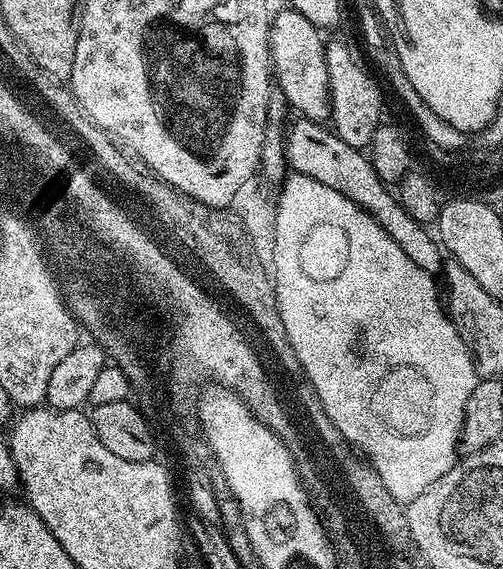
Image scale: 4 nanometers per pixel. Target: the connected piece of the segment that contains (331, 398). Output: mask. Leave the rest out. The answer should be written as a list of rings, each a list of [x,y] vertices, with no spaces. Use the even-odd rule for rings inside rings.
[[[289,174],[284,179],[280,191],[280,203],[275,204],[275,221],[276,232],[274,233],[274,264],[277,274],[277,313],[280,325],[285,327],[285,335],[289,338],[290,345],[299,359],[304,359],[304,368],[309,374],[311,384],[314,389],[319,389],[321,399],[327,406],[327,416],[338,429],[338,433],[342,433],[342,437],[346,437],[346,441],[353,447],[364,447],[368,450],[368,456],[372,457],[372,468],[375,471],[376,479],[390,491],[390,496],[397,500],[401,505],[407,505],[410,501],[414,501],[414,497],[418,497],[418,493],[426,493],[426,489],[430,489],[430,485],[434,485],[434,481],[438,481],[438,477],[442,477],[446,473],[450,473],[450,469],[458,461],[458,444],[460,441],[460,427],[464,423],[464,410],[466,409],[466,401],[470,401],[470,393],[474,393],[478,376],[476,366],[472,364],[470,353],[466,349],[466,345],[462,341],[462,337],[458,337],[456,327],[452,324],[452,320],[448,318],[448,312],[443,306],[436,307],[436,283],[431,274],[422,269],[418,269],[418,265],[414,265],[414,261],[410,261],[410,257],[406,257],[406,253],[402,253],[402,245],[398,245],[398,241],[394,241],[394,237],[390,237],[386,233],[386,229],[382,229],[382,225],[378,225],[378,221],[374,221],[374,217],[370,217],[357,203],[352,203],[342,193],[338,193],[334,189],[330,189],[330,185],[322,185],[322,181],[314,181],[308,175]]]

